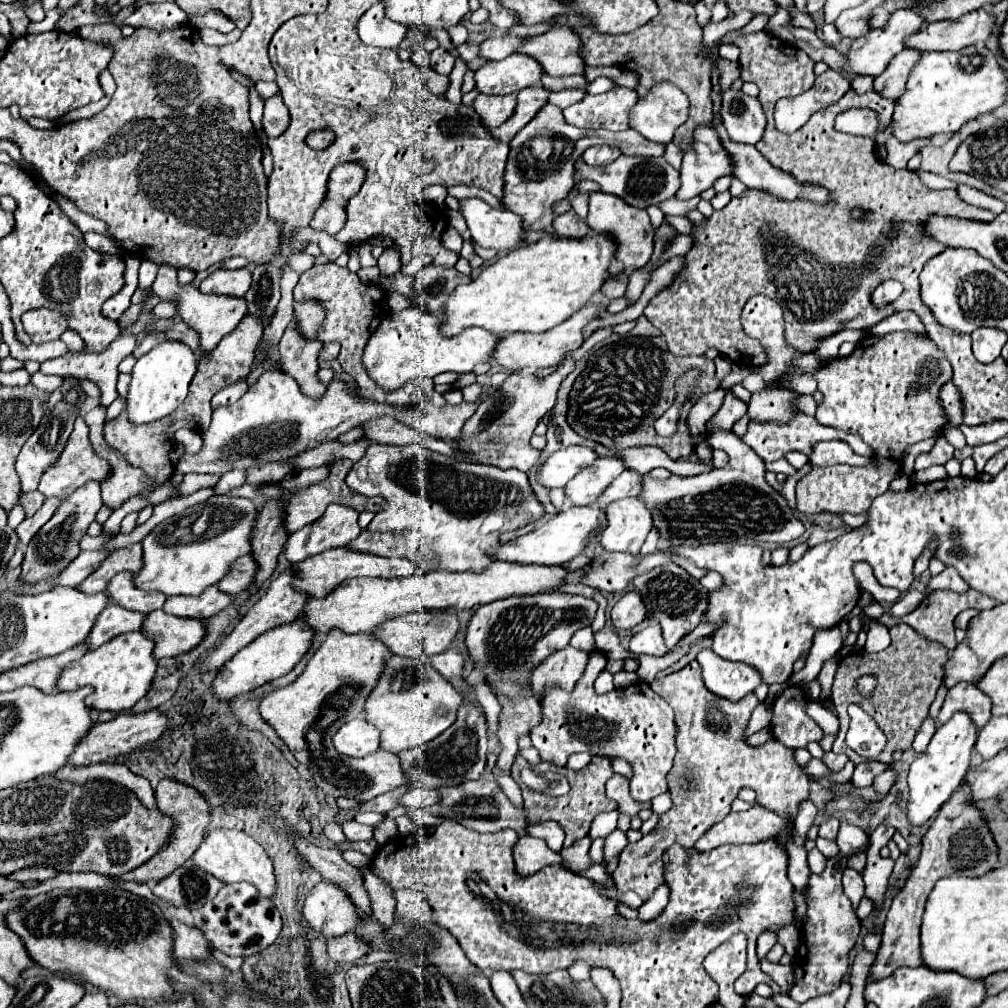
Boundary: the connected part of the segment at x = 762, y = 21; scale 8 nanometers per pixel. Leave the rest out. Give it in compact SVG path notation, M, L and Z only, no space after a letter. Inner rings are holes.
M761 14L753 18L746 26L744 26L740 32L742 34L754 33L762 31L768 22L768 16Z

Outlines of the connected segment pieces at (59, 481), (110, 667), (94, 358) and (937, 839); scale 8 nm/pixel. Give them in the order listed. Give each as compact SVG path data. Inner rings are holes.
M79 416L77 422L75 422L75 428L67 440L67 446L65 450L61 452L61 456L57 458L57 462L53 466L49 466L43 476L41 476L41 482L39 482L39 492L45 494L45 496L57 496L57 498L65 498L69 494L73 494L73 490L77 490L79 486L83 486L85 482L89 480L95 480L95 482L103 482L107 480L109 472L111 472L111 464L105 460L105 458L99 458L89 442L89 434L87 434L87 426L83 422L83 418Z
M131 632L113 638L111 642L99 646L97 650L87 652L79 660L67 664L57 678L57 692L69 692L81 686L93 686L95 692L85 700L89 710L121 712L129 710L137 700L141 700L147 694L155 670L157 670L157 660L151 658L151 642L147 642L143 634Z
M129 334L127 336L119 336L115 338L107 350L103 352L83 352L83 354L65 354L61 358L55 358L46 360L40 364L40 371L31 375L31 383L39 390L51 393L57 389L62 388L63 379L59 376L77 376L77 380L89 380L93 384L97 384L97 388L101 390L101 398L99 398L99 404L101 406L109 406L115 398L117 398L117 390L115 390L115 384L117 384L117 366L123 358L127 358L135 348L135 338L131 338Z
M961 786L939 810L933 826L923 836L921 844L921 856L917 860L917 866L907 880L907 886L893 898L893 904L887 912L885 928L883 928L883 940L877 950L877 958L871 966L873 980L883 980L891 976L897 968L917 968L921 964L919 954L919 928L921 918L925 912L927 896L931 894L937 880L961 874L961 876L983 876L989 870L997 868L997 844L993 842L991 834L987 832L987 824L983 822L979 810L973 806L973 802L967 798L967 786Z

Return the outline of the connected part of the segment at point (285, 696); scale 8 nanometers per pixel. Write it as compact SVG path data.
M331 630L297 680L273 690L259 702L261 718L287 744L297 762L313 772L313 780L325 796L367 802L379 794L411 784L401 770L397 754L377 750L365 758L343 758L331 746L331 734L343 722L363 716L363 702L375 688L387 656L391 654L383 646L367 642L367 634L347 636L341 630Z

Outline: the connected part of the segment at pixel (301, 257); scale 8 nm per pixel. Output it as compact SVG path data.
M301 252L287 257L286 264L299 274L302 274L315 264L315 258L309 256L306 252Z

